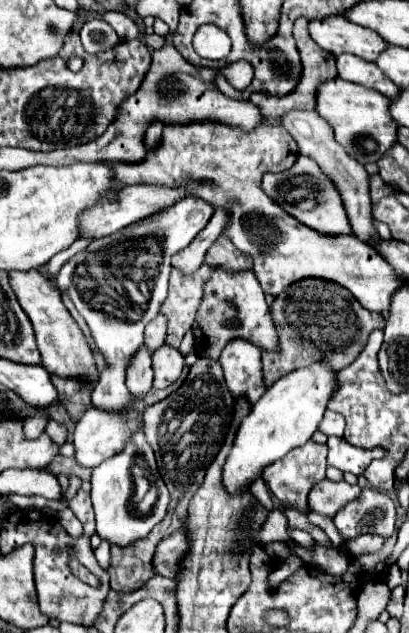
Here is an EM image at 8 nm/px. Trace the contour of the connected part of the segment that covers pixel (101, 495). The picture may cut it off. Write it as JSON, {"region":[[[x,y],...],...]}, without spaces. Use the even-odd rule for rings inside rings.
{"region":[[[136,430],[126,442],[124,450],[92,470],[92,504],[96,512],[96,532],[110,544],[126,546],[144,538],[154,524],[162,520],[170,502],[168,488],[164,486],[154,450],[148,444],[144,430]]]}

